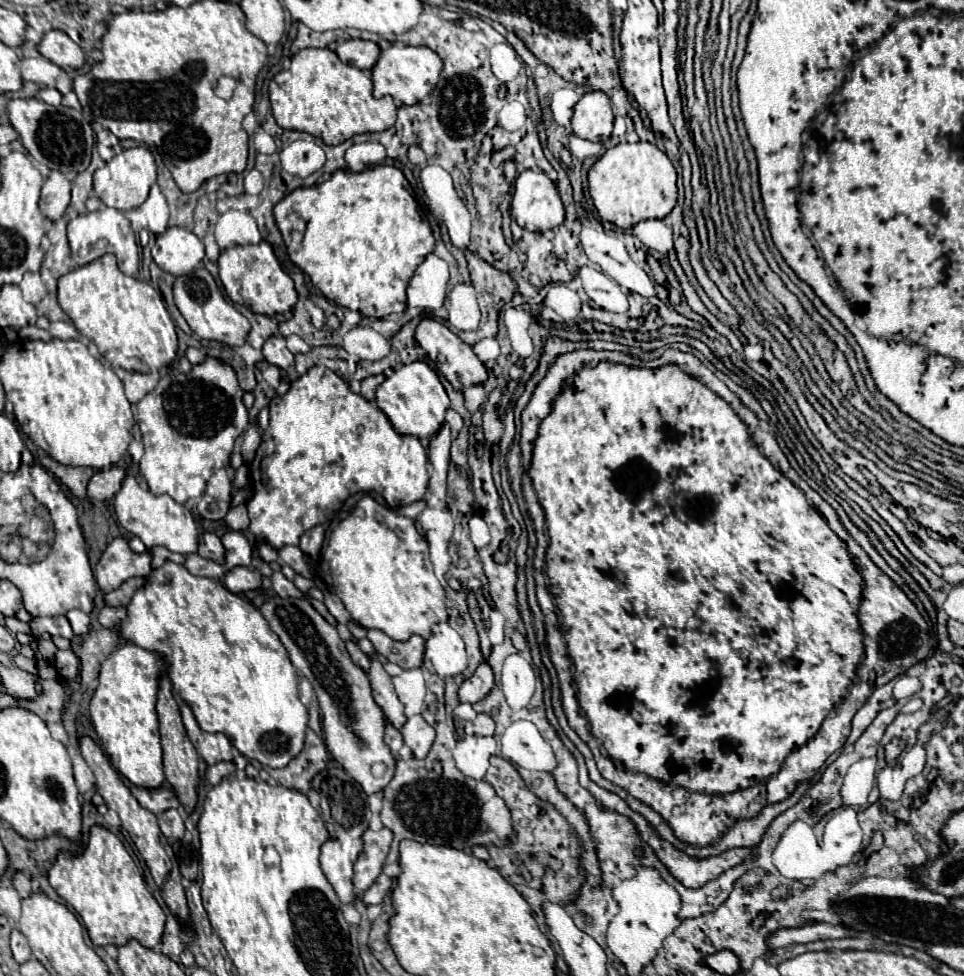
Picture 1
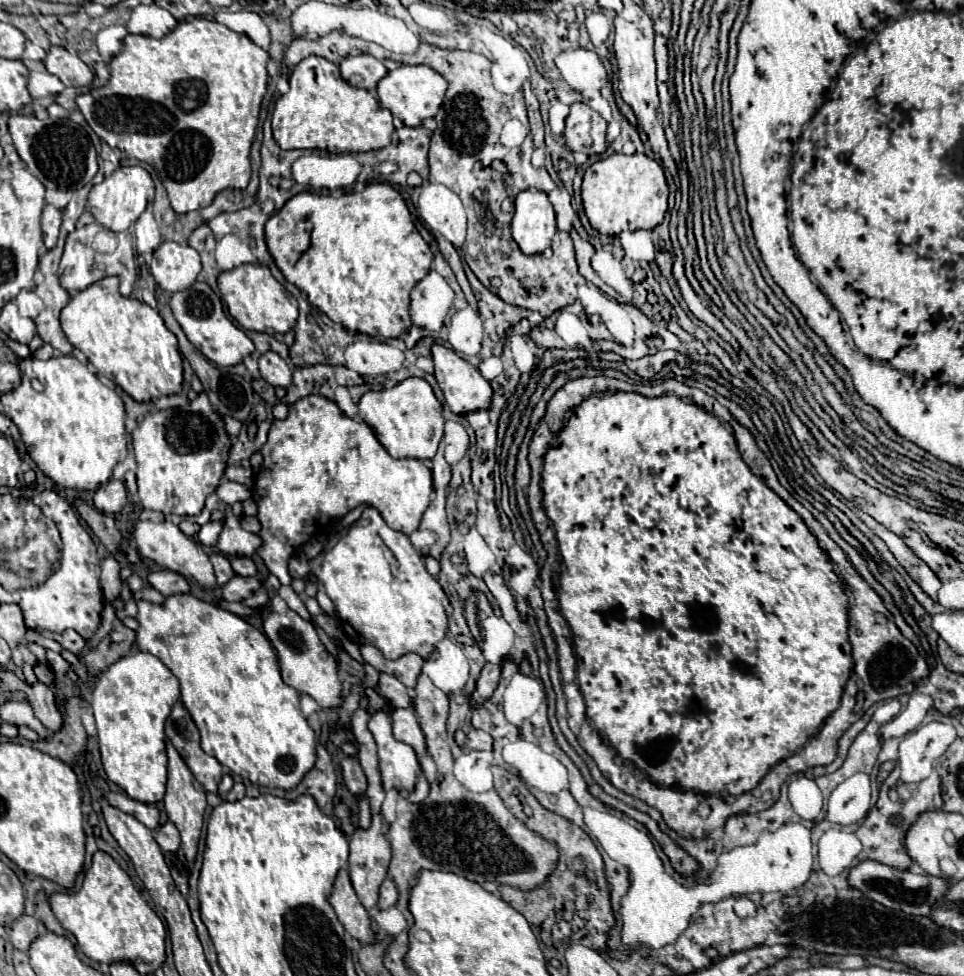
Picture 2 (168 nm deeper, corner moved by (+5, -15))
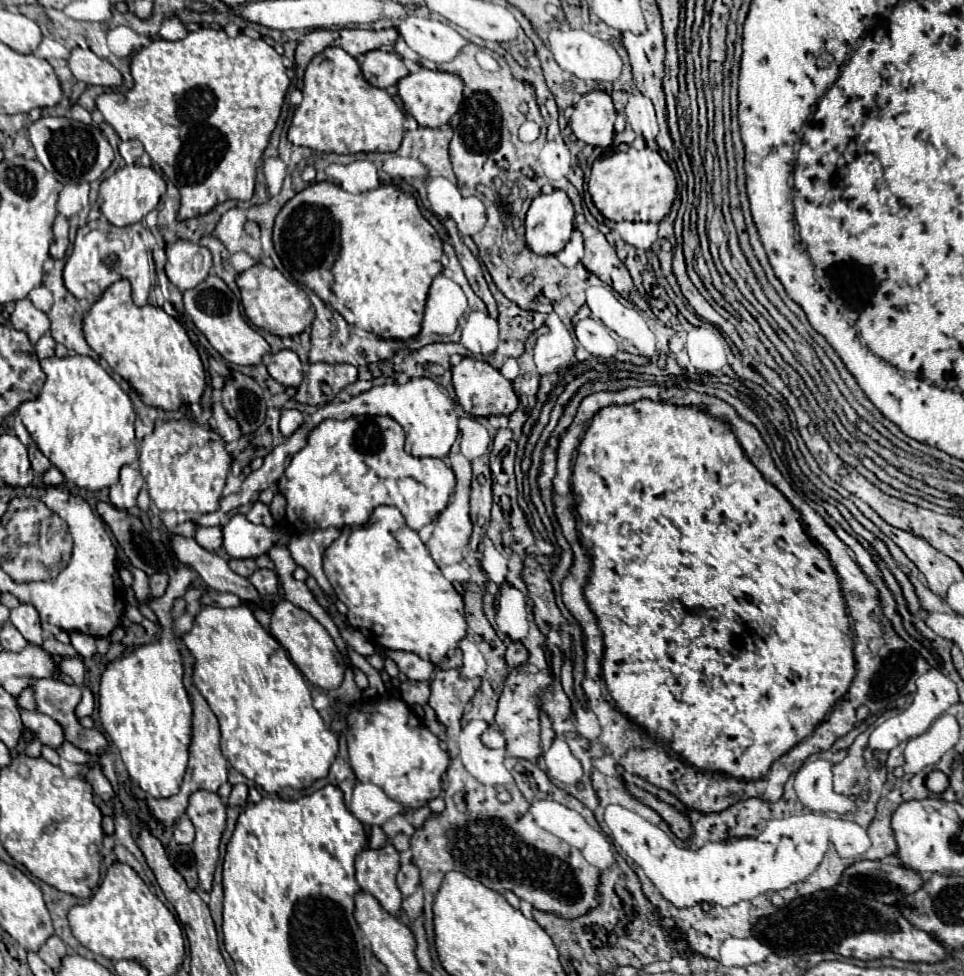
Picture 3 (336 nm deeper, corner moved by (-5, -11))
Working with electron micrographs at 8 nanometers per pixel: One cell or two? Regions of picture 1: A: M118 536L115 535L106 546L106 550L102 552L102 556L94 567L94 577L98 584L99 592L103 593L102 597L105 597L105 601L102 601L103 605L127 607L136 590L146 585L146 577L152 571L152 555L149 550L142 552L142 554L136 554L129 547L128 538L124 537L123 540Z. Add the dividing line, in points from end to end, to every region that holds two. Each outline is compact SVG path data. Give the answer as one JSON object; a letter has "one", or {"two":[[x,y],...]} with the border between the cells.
{"A":{"two":[[145,577],[140,575],[129,577],[114,589],[103,593]]}}

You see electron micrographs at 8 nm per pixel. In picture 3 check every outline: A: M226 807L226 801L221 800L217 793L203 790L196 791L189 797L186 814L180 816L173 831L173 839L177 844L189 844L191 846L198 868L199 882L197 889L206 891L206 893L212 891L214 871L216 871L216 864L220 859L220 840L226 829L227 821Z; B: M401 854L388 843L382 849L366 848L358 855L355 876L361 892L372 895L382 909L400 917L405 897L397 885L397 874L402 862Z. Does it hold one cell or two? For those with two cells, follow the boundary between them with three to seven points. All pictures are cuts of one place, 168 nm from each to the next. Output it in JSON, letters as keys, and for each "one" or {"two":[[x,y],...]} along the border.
{"A":{"two":[[185,815],[194,827],[194,838],[190,845]]},"B":"one"}

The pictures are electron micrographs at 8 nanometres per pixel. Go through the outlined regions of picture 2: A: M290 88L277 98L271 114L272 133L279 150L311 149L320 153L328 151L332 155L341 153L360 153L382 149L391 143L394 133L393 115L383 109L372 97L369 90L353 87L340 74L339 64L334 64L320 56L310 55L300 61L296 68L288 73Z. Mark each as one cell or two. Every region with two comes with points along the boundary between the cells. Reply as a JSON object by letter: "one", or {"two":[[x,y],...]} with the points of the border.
{"A":"one"}

